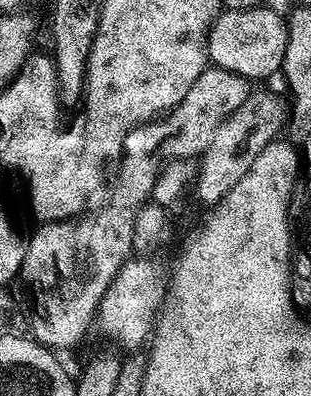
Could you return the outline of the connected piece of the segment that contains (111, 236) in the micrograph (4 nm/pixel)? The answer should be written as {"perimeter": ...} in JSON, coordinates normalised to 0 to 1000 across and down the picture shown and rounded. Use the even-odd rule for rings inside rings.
{"perimeter":[[[698,164],[666,167],[662,177],[643,184],[643,194],[617,205],[598,242],[550,280],[479,308],[444,313],[418,328],[412,346],[399,346],[392,391],[373,412],[379,434],[367,442],[367,465],[341,492],[341,515],[305,543],[267,540],[241,561],[254,561],[241,573],[225,558],[138,561],[122,568],[135,573],[113,578],[109,596],[84,604],[84,646],[71,662],[64,694],[74,707],[84,702],[84,715],[96,722],[96,745],[109,753],[93,843],[138,876],[164,881],[232,876],[273,846],[286,821],[293,826],[347,720],[431,634],[437,538],[492,495],[514,414],[553,402],[624,402],[646,394],[650,384],[669,376],[695,326],[749,280],[785,265],[785,255],[807,235],[807,202]]]}

